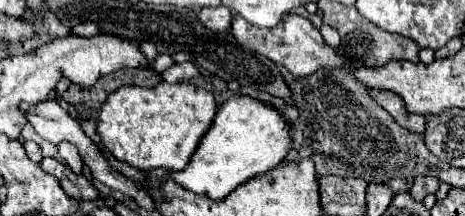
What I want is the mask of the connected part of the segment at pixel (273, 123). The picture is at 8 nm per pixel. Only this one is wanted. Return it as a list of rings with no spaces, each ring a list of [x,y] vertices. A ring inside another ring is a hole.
[[[232,96],[218,108],[212,128],[200,140],[190,164],[170,176],[194,194],[222,200],[240,184],[280,166],[290,150],[292,128],[274,106],[250,96]]]

